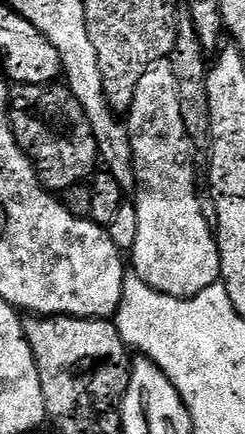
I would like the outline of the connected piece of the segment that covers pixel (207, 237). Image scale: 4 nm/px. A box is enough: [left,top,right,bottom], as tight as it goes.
[125,62,221,299]

